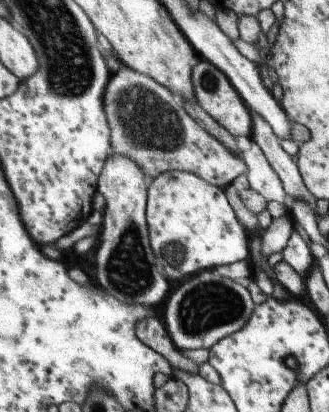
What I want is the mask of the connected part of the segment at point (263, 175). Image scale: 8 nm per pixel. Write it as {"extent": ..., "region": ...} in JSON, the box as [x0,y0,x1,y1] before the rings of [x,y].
{"extent":[236,136,291,206],"region":[[[252,136],[236,137],[236,142],[243,148],[241,157],[248,168],[246,176],[250,190],[256,190],[268,201],[290,206],[291,199],[284,188],[284,182],[276,175],[266,154]]]}

